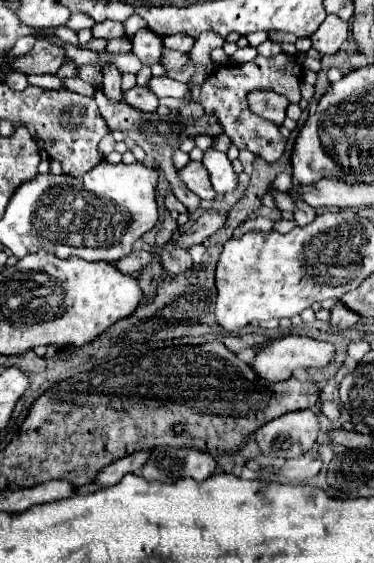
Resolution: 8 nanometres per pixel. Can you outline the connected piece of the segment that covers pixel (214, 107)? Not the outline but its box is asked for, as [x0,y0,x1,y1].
[200,54,302,162]

